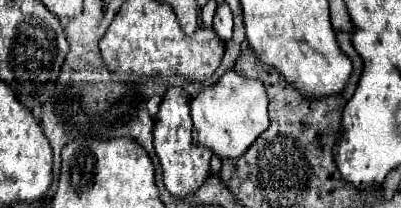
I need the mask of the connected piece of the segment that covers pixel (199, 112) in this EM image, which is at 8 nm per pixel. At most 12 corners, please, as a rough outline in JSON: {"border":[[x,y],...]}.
{"border":[[235,70],[191,100],[193,144],[239,158],[269,126]]}

